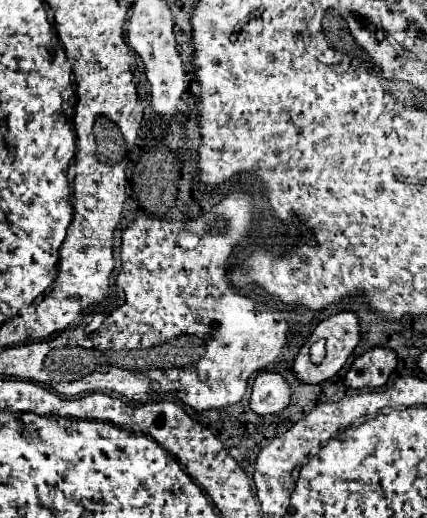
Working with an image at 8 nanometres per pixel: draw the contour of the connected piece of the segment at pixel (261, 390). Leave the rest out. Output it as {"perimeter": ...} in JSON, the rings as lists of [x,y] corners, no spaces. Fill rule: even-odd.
{"perimeter":[[[260,373],[252,385],[250,409],[258,415],[280,413],[288,407],[292,387],[280,373]]]}

